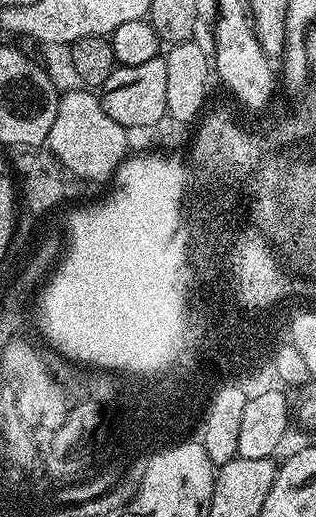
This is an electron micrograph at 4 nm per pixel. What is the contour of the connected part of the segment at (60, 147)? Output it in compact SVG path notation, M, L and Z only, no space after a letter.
M92 89L69 90L57 99L55 120L47 143L52 157L65 165L77 178L85 182L108 183L130 153L126 127L115 124L107 112L103 112L100 97Z

